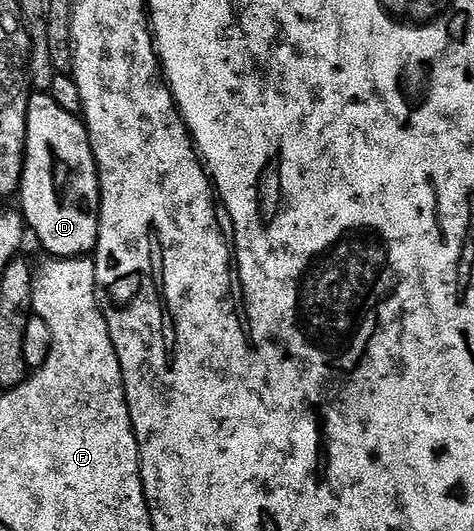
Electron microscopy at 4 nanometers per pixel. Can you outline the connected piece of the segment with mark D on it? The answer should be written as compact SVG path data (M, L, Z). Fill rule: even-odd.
M33 94L29 98L29 113L27 114L27 138L25 139L25 169L21 179L21 190L19 193L20 211L24 215L26 225L37 235L37 240L49 251L48 255L53 258L81 258L92 253L97 246L97 235L99 234L99 218L101 217L101 180L97 176L97 163L93 157L93 147L89 144L89 133L85 131L84 123L77 120L65 108L60 108L53 101L54 97L49 94Z

